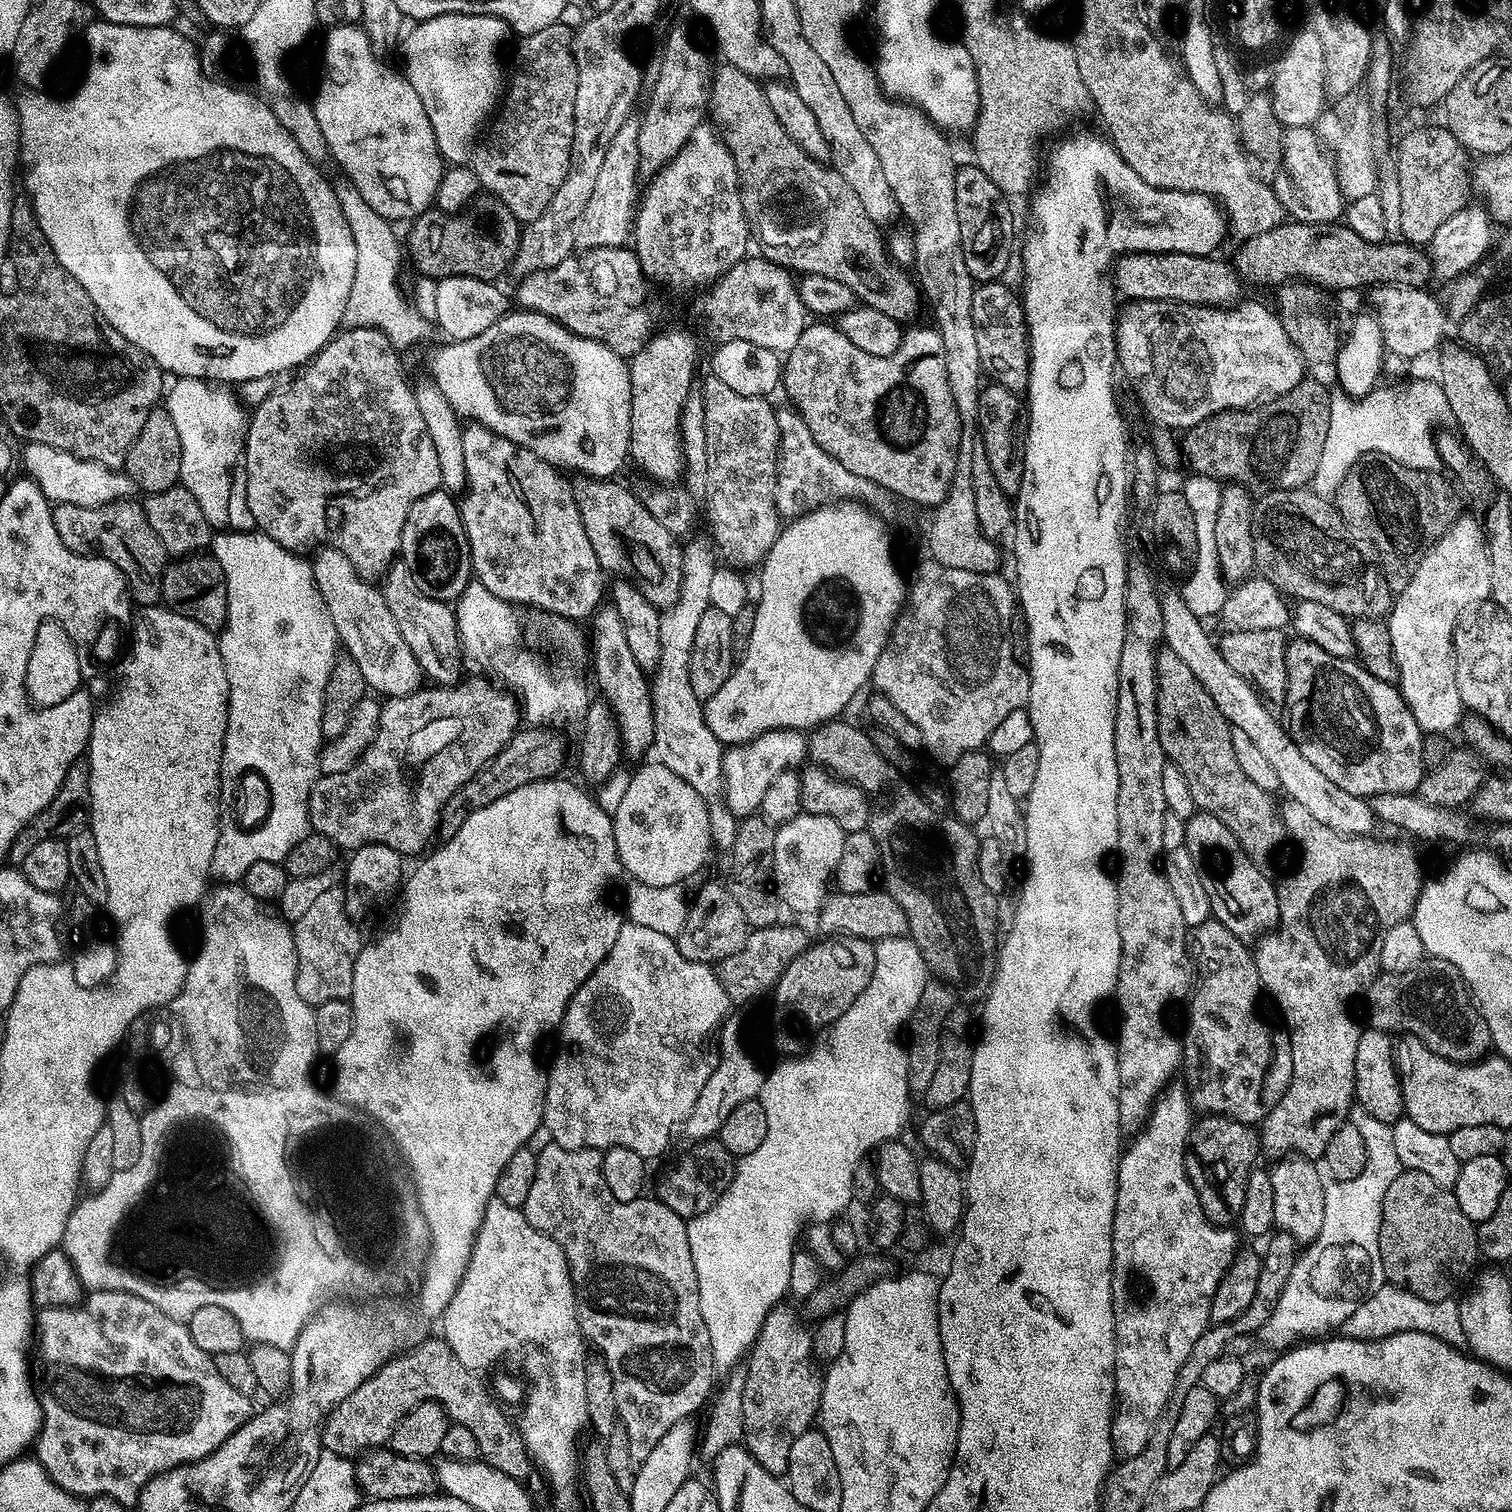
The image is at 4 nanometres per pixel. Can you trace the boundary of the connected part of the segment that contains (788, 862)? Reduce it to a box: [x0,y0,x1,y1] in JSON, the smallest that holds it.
[771,811,845,916]

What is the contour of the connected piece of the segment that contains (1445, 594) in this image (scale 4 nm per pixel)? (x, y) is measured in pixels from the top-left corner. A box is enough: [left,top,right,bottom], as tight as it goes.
[1386,514,1491,733]

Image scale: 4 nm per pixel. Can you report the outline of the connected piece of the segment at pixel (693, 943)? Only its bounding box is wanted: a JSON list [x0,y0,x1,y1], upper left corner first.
[675,883,750,965]

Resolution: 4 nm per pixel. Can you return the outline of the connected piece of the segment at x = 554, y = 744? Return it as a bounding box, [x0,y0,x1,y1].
[438,726,564,837]

